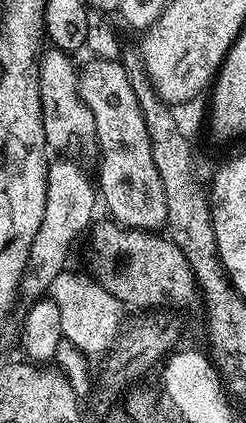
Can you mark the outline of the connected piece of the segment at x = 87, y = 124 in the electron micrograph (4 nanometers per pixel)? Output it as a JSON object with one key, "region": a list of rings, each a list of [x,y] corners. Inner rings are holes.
{"region":[[[54,46],[48,47],[39,58],[39,89],[41,90],[41,118],[45,126],[48,149],[67,148],[78,140],[90,141],[95,135],[93,110],[85,106],[79,93],[79,72],[68,53]]]}

